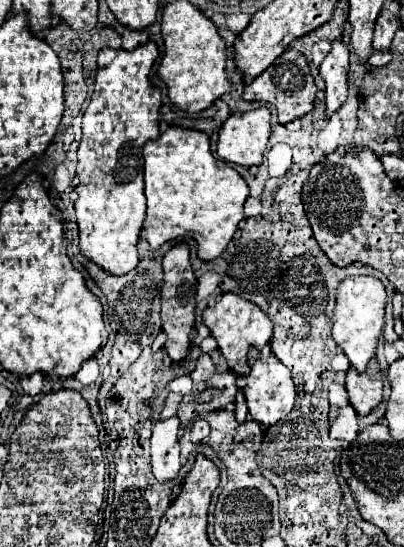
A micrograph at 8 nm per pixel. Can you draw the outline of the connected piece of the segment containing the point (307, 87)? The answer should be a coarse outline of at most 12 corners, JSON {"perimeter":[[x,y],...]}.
{"perimeter":[[287,48],[245,86],[287,124],[313,110],[305,56]]}

